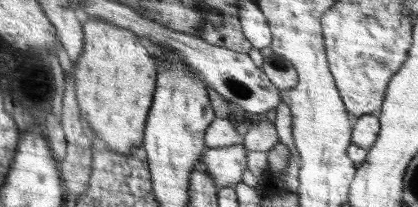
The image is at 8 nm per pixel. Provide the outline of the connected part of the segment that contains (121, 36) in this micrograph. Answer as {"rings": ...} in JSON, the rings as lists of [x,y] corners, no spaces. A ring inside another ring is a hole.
{"rings":[[[104,20],[83,24],[86,44],[72,69],[81,120],[115,152],[130,153],[143,144],[147,116],[155,98],[156,64],[131,29]]]}

